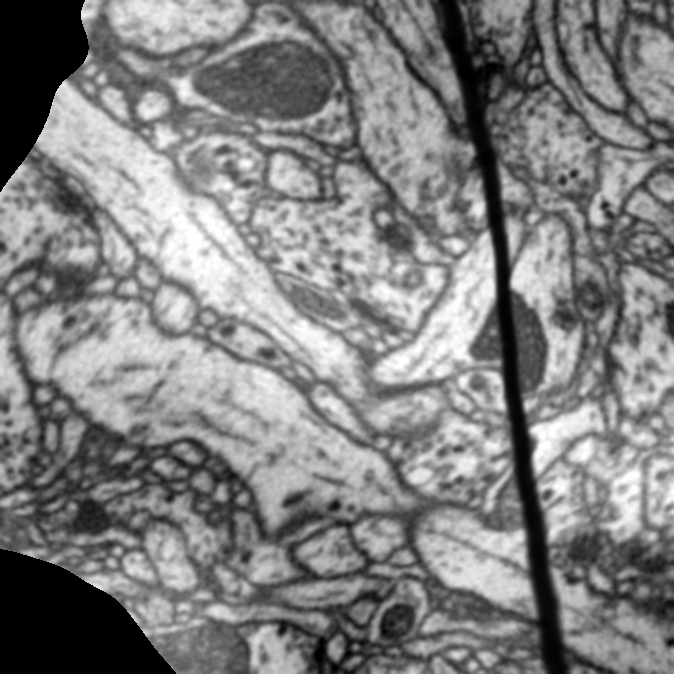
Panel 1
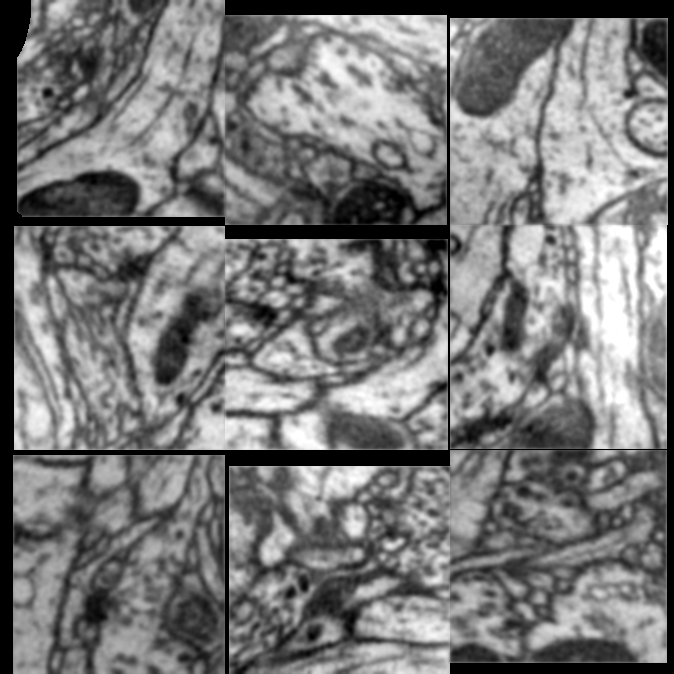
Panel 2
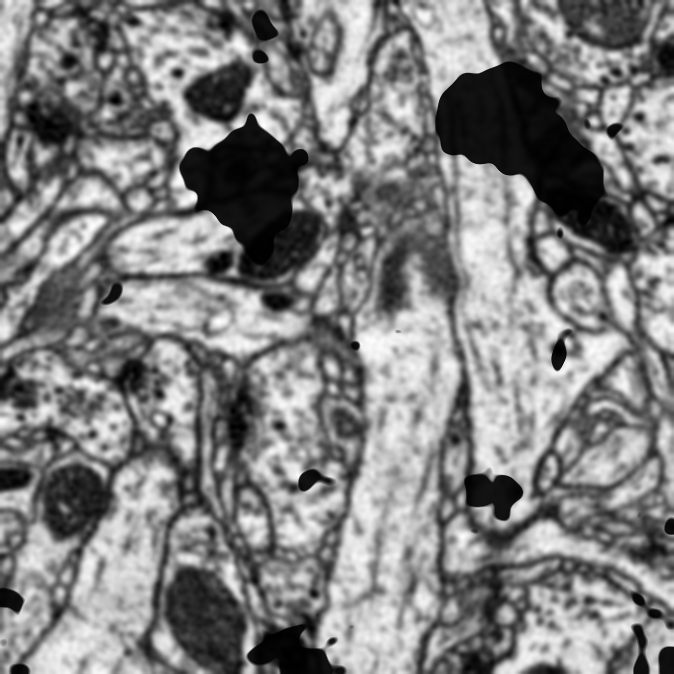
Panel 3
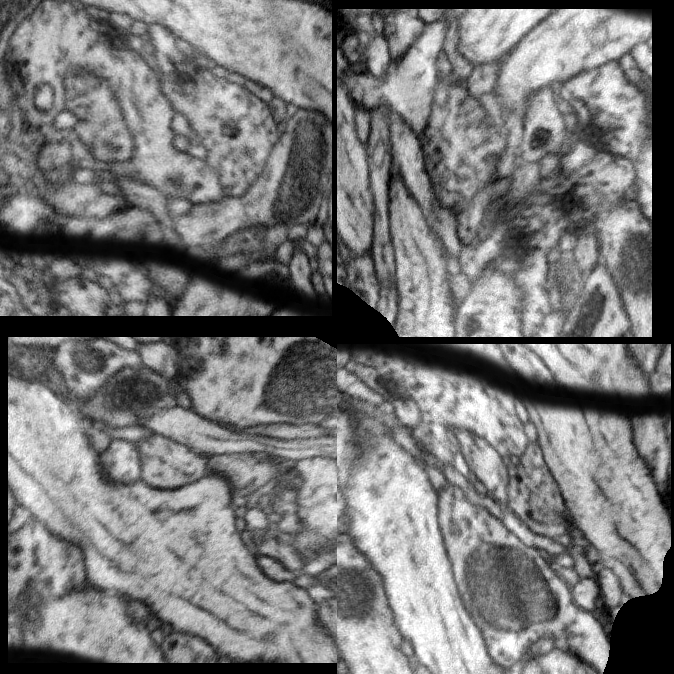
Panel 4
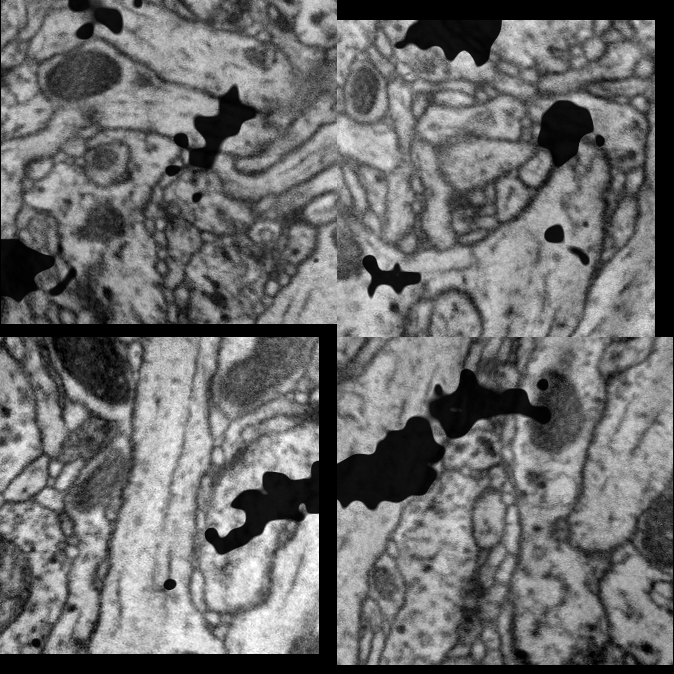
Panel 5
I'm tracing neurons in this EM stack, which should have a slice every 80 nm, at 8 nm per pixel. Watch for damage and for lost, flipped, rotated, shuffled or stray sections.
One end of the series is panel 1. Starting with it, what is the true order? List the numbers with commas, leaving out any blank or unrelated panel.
1, 4, 3, 5, 2

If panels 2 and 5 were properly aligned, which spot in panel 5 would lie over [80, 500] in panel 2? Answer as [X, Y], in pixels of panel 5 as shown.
[161, 45]

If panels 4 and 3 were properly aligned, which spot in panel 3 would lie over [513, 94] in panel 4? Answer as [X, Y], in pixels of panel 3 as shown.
[126, 305]

